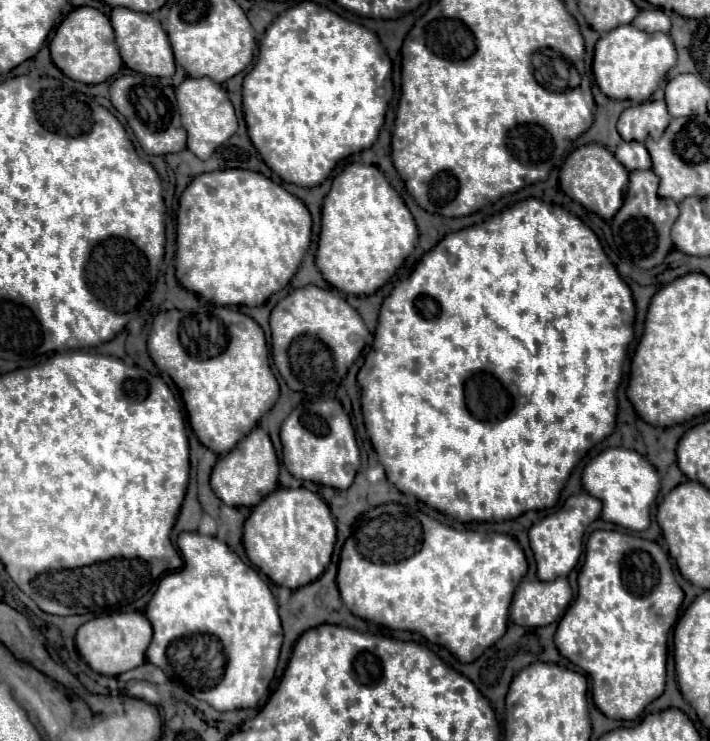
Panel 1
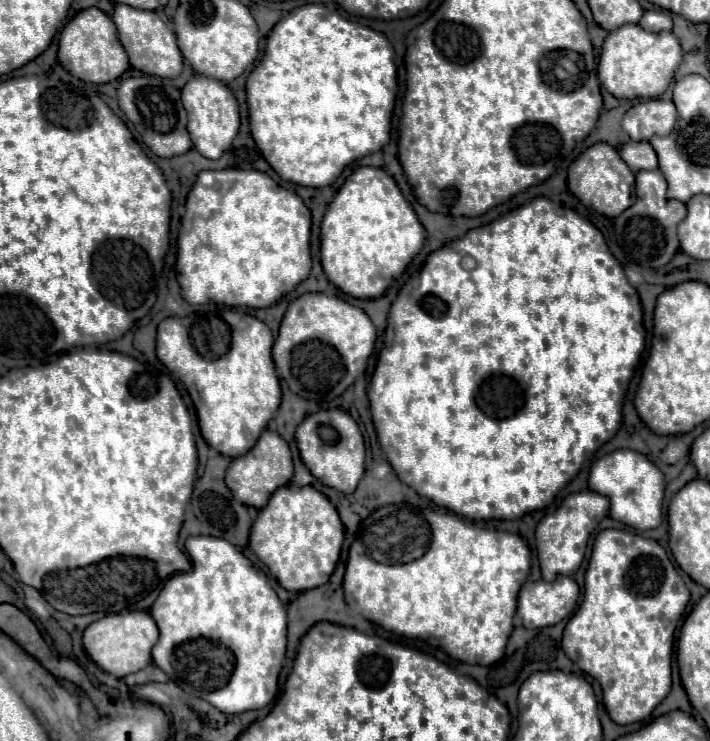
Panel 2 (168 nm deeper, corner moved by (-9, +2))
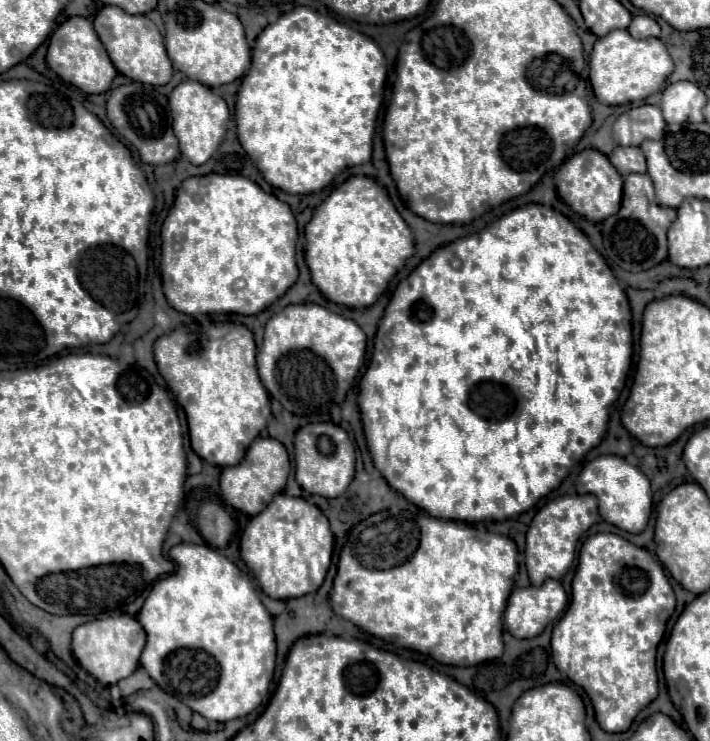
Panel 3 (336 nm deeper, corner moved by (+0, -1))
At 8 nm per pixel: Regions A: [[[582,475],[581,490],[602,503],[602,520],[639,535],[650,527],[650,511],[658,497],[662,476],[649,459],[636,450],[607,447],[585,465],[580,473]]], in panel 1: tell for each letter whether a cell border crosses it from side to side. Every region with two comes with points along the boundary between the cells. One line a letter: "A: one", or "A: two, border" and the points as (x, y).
A: one

